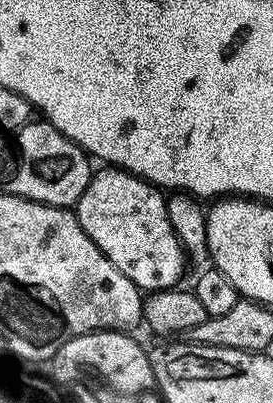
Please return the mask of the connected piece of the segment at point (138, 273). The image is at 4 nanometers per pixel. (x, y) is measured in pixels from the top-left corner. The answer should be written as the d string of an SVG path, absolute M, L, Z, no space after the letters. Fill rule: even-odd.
M101 167L101 170L94 172L89 178L83 195L77 201L75 212L77 221L83 227L83 231L115 263L127 279L131 279L142 291L154 291L174 288L177 281L185 273L187 264L186 252L181 248L180 240L176 237L171 227L165 210L166 194L156 185L146 181L144 177L137 177L127 169L116 167Z

